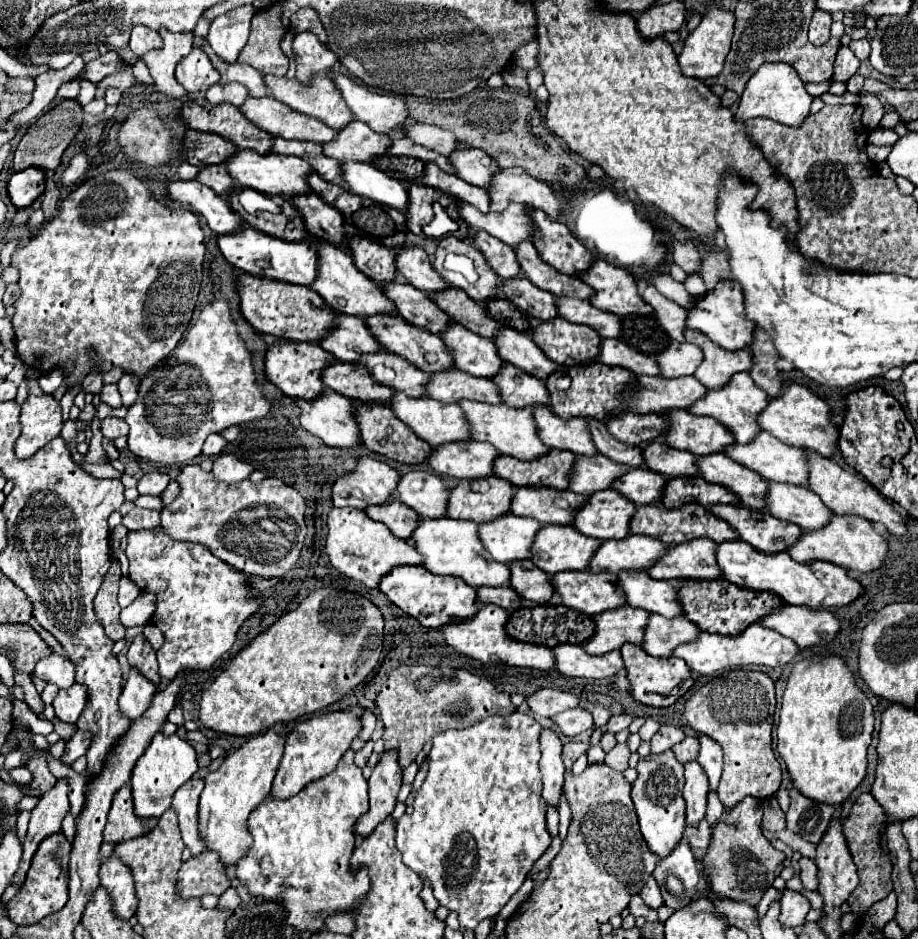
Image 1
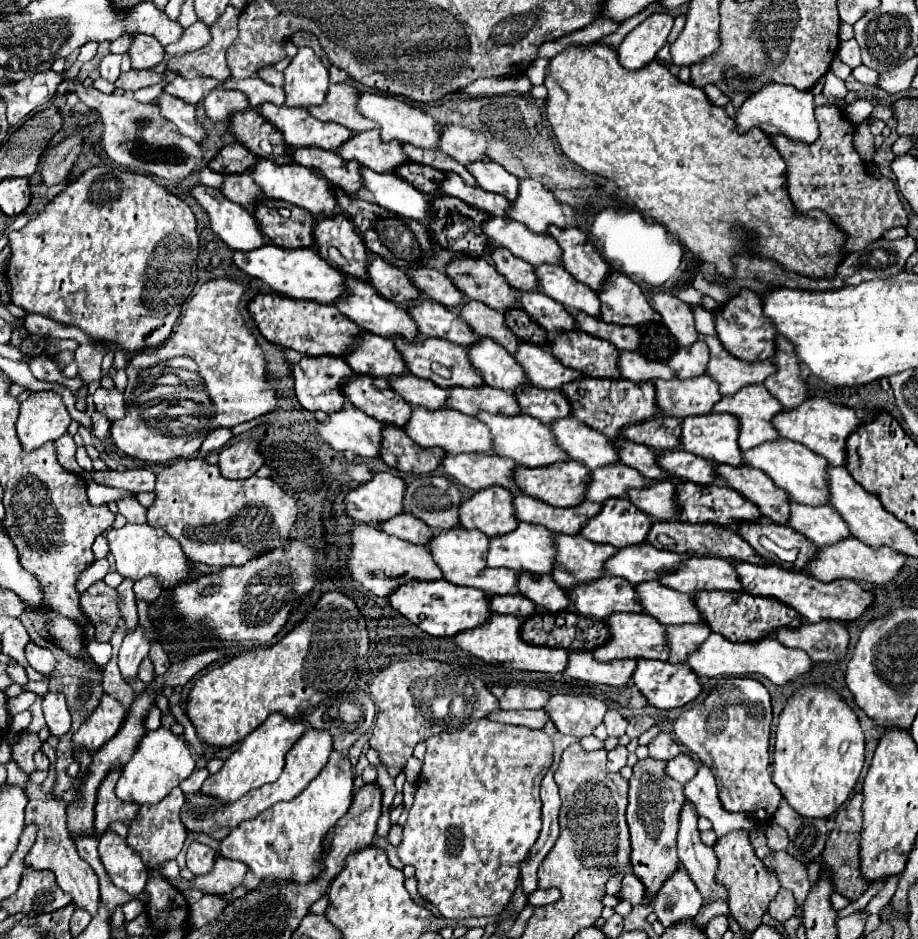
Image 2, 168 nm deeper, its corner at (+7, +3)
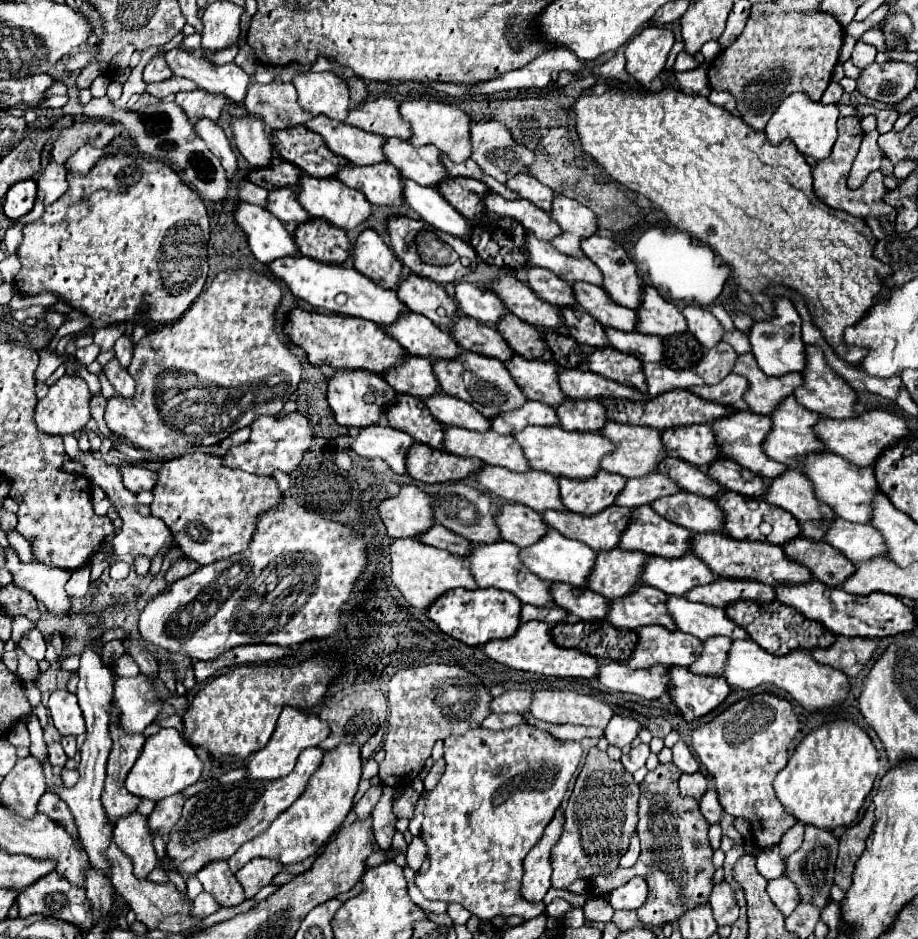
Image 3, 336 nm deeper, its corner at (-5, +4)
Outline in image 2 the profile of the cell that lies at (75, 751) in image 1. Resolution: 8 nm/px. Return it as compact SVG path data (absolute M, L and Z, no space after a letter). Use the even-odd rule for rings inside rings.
M102 694L100 704L92 712L92 716L74 734L72 746L86 746L88 750L96 752L100 746L116 736L126 720L126 714L128 710L116 698L112 698L110 694Z

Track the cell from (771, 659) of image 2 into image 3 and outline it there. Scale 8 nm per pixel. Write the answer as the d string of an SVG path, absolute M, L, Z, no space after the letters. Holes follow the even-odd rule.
M752 639L732 641L722 677L728 681L730 687L740 687L740 689L756 689L760 685L780 687L788 691L792 699L796 699L808 711L820 711L840 703L848 695L848 687L850 687L848 677L842 671L814 661L808 651L792 651L792 655L774 657Z

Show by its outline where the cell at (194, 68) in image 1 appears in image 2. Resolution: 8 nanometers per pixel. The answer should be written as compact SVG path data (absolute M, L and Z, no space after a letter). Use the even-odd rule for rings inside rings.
M198 76L198 78L192 78L192 80L184 80L184 78L174 78L174 82L166 84L164 92L174 96L174 98L180 98L184 100L186 104L198 104L202 102L210 90L214 90L218 86L216 80L212 78L204 78L204 76Z

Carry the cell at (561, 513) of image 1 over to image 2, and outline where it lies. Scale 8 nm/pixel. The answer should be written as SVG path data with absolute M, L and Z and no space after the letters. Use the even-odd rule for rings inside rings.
M520 494L514 498L516 506L516 518L520 522L532 522L532 524L542 524L554 534L570 534L576 536L580 534L580 528L596 516L602 508L602 504L596 502L584 502L576 508L554 508L550 504L544 504L542 500L536 500L532 496Z

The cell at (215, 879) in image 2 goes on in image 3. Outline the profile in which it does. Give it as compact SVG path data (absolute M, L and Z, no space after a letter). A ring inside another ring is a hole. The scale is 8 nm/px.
M252 859L236 871L238 883L244 887L246 899L252 899L260 887L268 885L276 873L282 871L282 865L272 859Z

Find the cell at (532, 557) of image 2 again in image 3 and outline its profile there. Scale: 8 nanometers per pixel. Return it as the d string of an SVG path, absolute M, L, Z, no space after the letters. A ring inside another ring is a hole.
M548 529L548 533L540 541L536 541L534 545L520 549L520 561L534 575L538 575L540 579L544 579L548 583L562 581L562 583L568 583L568 585L574 585L574 587L584 587L586 585L586 577L592 571L594 559L596 559L596 553L588 545L584 545L580 541L574 541L574 539L568 539L554 529Z

